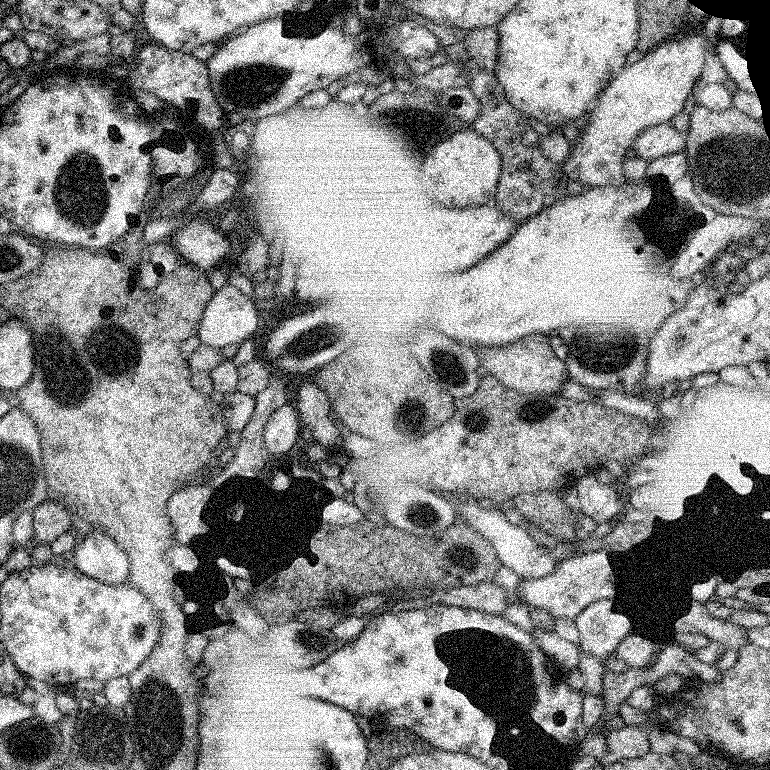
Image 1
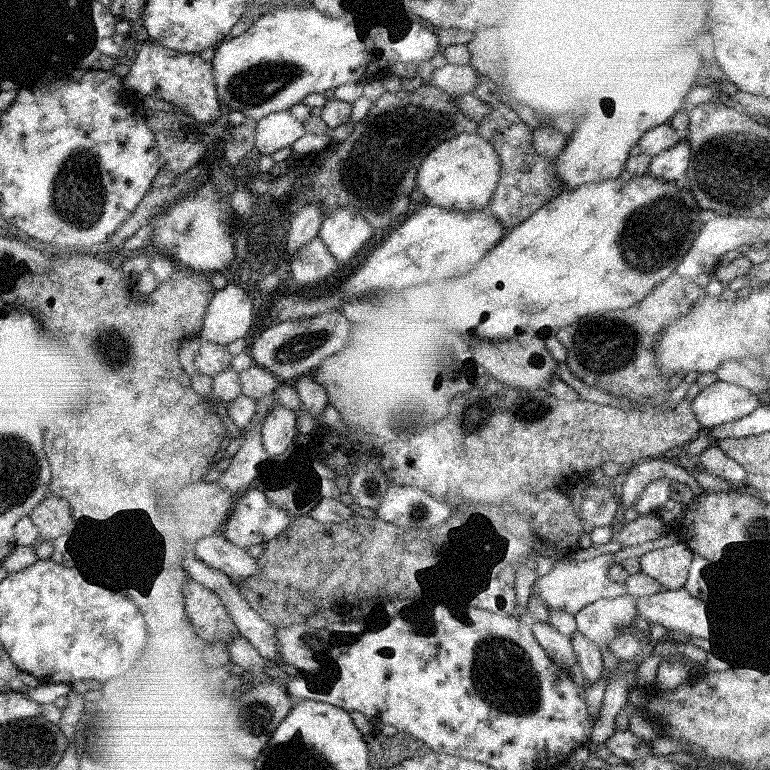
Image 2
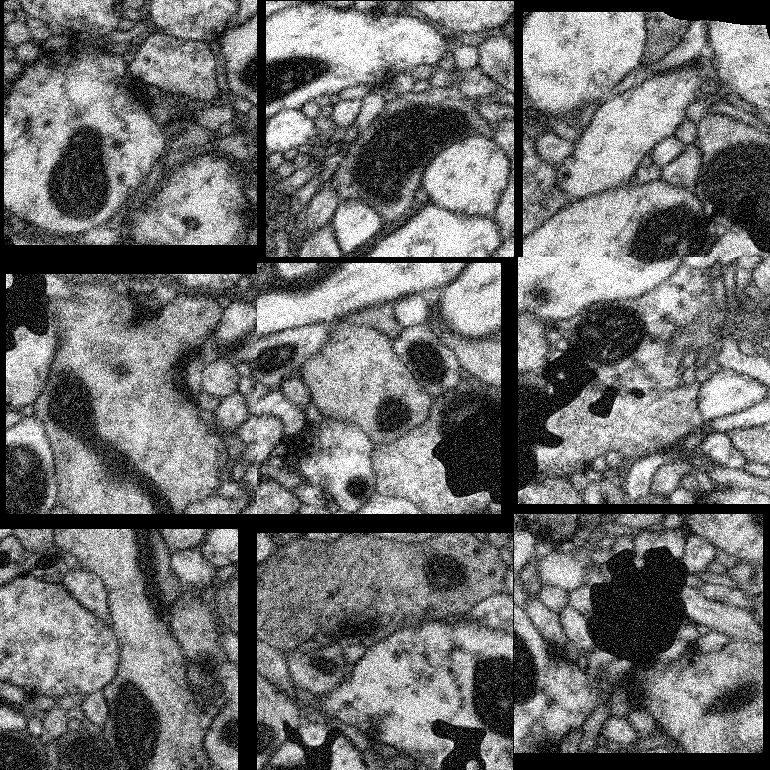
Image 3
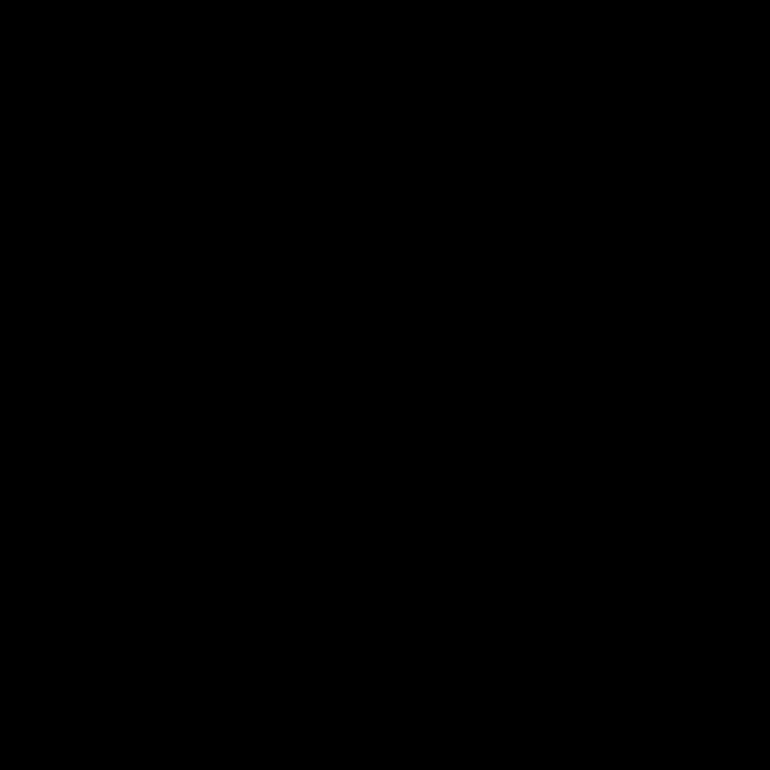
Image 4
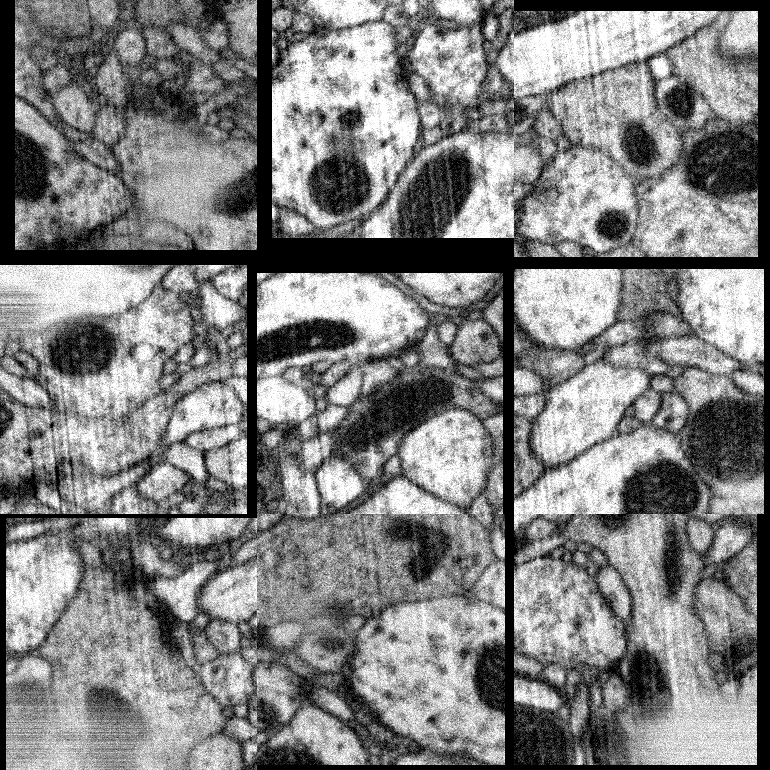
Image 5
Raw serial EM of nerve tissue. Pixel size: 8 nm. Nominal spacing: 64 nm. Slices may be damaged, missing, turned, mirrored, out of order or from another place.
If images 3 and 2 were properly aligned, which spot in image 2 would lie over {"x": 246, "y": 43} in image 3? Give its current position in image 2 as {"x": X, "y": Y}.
{"x": 242, "y": 55}

